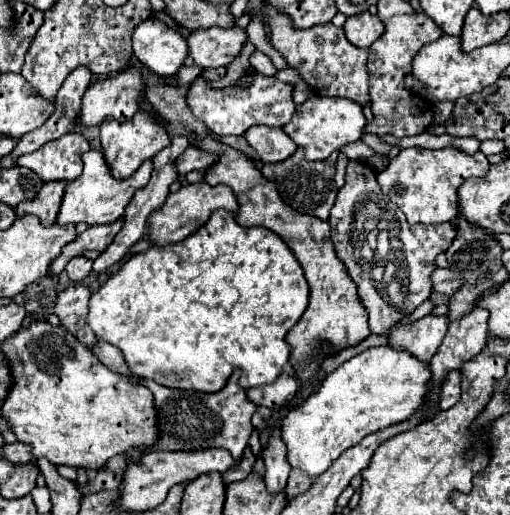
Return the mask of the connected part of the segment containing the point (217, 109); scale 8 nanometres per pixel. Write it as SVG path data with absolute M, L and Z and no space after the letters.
M260 73L252 75L250 87L238 87L238 83L214 91L210 89L208 81L204 77L198 77L194 85L188 91L186 97L192 113L204 121L212 133L224 137L224 135L244 135L252 125L268 125L268 127L284 127L294 111L296 105L292 101L292 85L278 81L276 77L266 77Z

